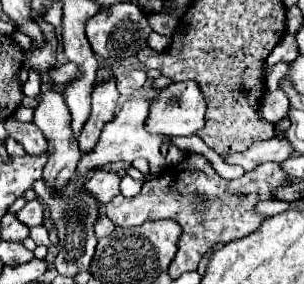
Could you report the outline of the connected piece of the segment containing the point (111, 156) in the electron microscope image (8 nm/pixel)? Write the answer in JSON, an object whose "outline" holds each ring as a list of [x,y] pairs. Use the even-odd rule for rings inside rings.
{"outline":[[[127,100],[117,116],[105,124],[99,142],[95,144],[95,148],[89,154],[83,154],[79,164],[77,164],[77,176],[87,176],[87,172],[97,170],[99,166],[111,164],[111,162],[133,162],[137,158],[143,158],[149,162],[149,170],[153,176],[157,176],[163,168],[165,168],[165,158],[160,153],[160,146],[163,144],[163,136],[151,136],[145,128],[143,128],[143,120],[147,118],[147,108],[149,108],[151,100]]]}

